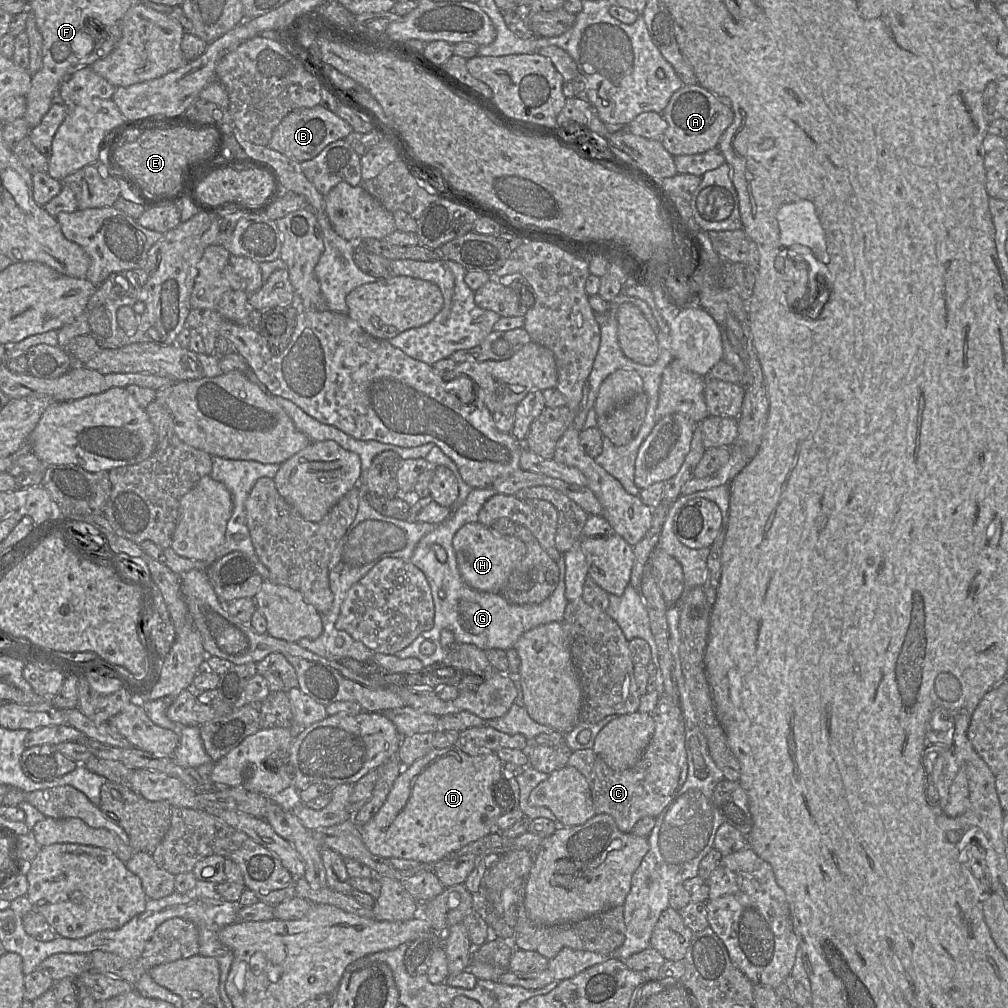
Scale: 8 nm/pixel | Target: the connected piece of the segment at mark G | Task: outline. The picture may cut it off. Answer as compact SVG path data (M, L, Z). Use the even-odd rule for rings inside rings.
M491 488L473 489L465 502L453 509L451 515L417 544L410 562L425 575L431 589L434 603L434 624L431 630L421 633L409 646L397 652L400 659L417 658L425 668L440 664L450 653L451 648L443 647L440 634L443 629L449 629L454 634L454 643L473 644L481 650L491 648L508 650L513 648L517 640L527 631L550 622L562 622L568 605L565 596L565 558L564 554L557 561L559 567L559 582L554 592L538 604L518 605L507 601L501 593L490 593L470 587L462 578L452 545L455 533L465 524L478 522L478 514L484 503L496 495ZM431 641L435 650L431 655L420 651L423 642Z

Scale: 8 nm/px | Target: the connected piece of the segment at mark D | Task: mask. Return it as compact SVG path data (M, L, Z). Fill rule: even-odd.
M448 747L442 749L433 748L424 757L415 761L408 767L403 767L399 776L393 783L393 786L379 811L362 827L360 827L361 838L366 848L374 855L384 859L404 859L419 862L423 865L433 865L446 858L450 853L455 853L460 848L483 838L489 833L493 833L497 819L502 815L501 810L495 803L492 795L493 785L502 777L502 761L492 750L481 750L477 755L463 753L457 747Z

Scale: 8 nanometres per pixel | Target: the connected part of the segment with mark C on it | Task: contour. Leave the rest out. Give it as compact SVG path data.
M667 694L660 695L651 716L655 722L654 734L638 762L627 770L610 768L593 749L573 751L568 766L575 767L587 780L594 804L595 814L612 816L621 832L631 832L635 824L646 816L657 818L671 802L676 792L683 786L688 775L687 751L685 746L685 719L680 701L673 701Z

